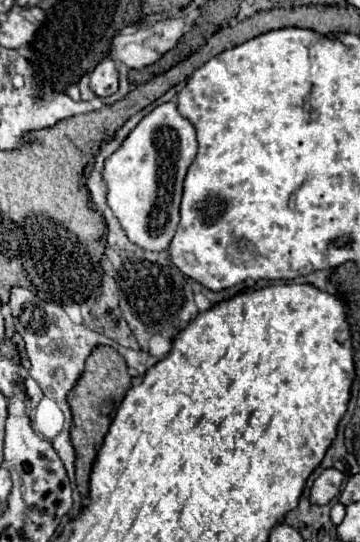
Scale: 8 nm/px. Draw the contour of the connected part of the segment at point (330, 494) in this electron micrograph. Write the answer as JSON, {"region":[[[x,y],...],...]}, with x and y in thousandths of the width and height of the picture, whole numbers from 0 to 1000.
{"region":[[[931,863],[897,867],[864,897],[864,930],[914,930],[947,900],[953,875]]]}

